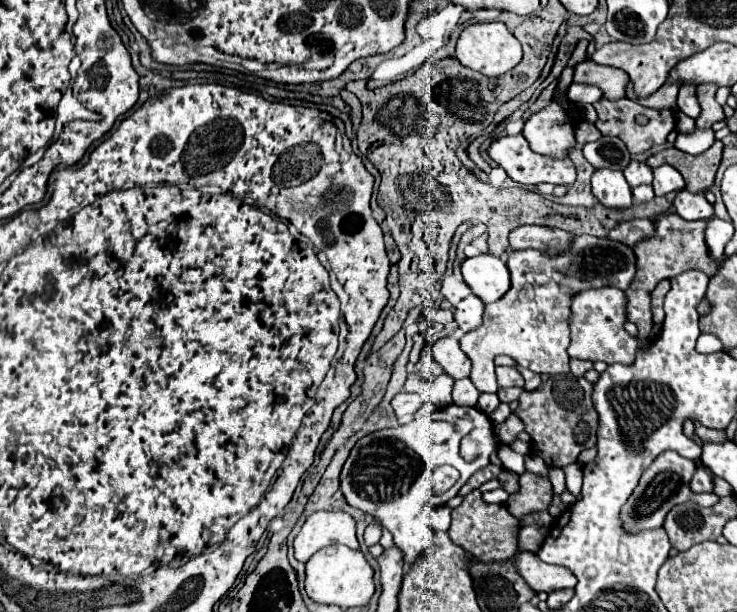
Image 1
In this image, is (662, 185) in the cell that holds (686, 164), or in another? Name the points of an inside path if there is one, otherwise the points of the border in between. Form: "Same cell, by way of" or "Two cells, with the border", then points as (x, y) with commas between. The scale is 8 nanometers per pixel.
Two cells, with the border (653, 170), (661, 167), (663, 164), (671, 165), (682, 174), (685, 188)

